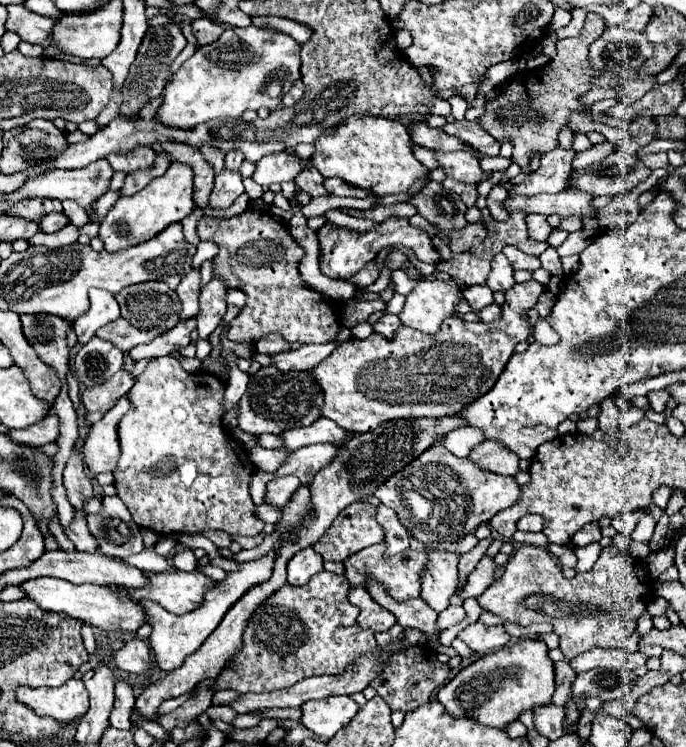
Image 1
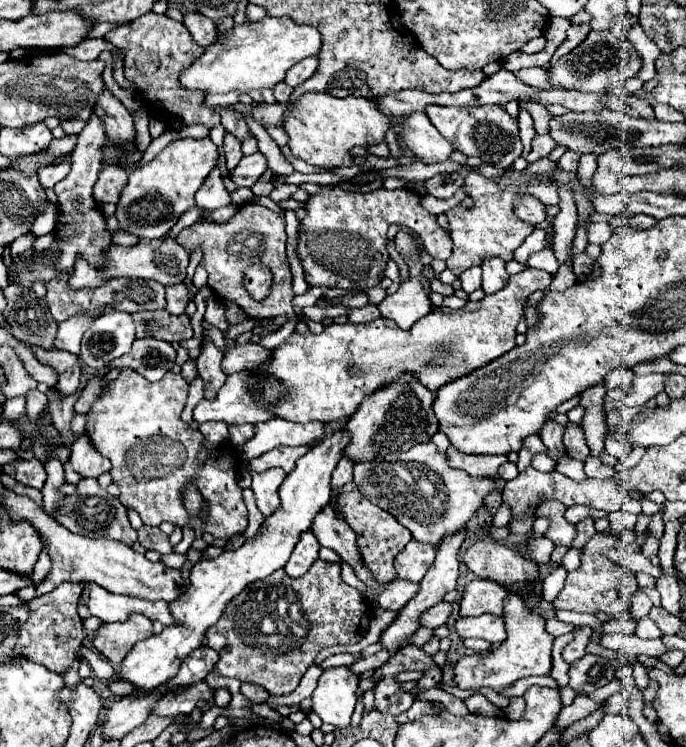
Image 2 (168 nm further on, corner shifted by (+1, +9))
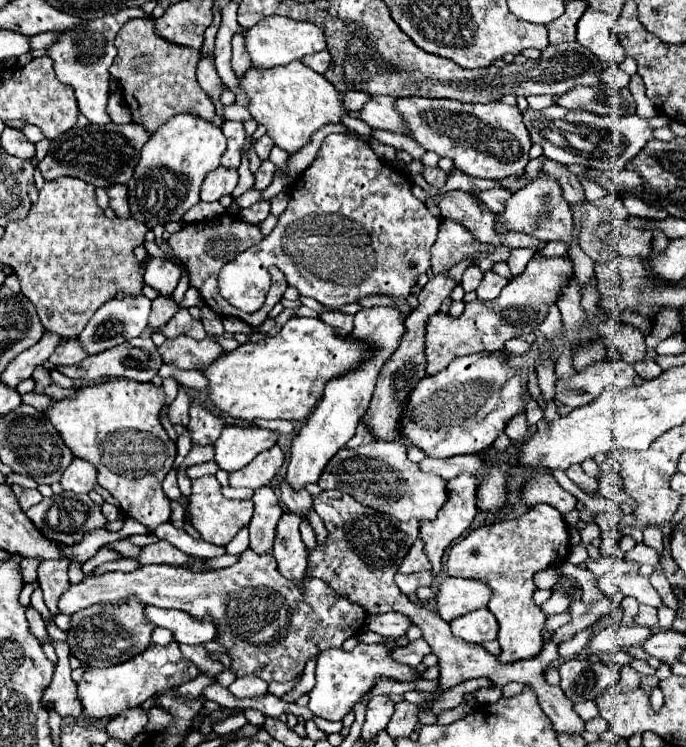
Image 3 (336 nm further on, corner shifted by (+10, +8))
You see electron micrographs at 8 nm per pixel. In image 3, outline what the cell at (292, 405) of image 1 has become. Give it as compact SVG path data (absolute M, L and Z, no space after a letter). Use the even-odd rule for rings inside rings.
M180 388L176 399L168 406L168 420L170 420L170 424L188 426L190 421L189 406L188 395Z

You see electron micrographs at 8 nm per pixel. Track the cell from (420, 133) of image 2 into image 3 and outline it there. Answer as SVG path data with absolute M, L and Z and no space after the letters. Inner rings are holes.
M372 96L358 112L360 112L360 118L374 128L382 128L398 134L404 132L404 120L394 110L392 96Z

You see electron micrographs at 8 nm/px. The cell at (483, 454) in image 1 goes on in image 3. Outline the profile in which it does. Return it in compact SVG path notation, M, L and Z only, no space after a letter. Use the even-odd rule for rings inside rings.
M452 456L452 458L444 458L444 460L436 460L436 458L424 458L418 466L424 472L436 474L444 480L452 480L454 476L458 476L460 472L470 472L476 474L482 468L484 460L480 456Z

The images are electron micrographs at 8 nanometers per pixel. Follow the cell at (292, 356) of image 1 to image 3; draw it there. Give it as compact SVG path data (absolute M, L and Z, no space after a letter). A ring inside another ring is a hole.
M186 336L166 340L162 346L158 346L158 350L162 356L162 364L172 364L182 370L206 366L224 354L224 348L212 338L194 340Z

